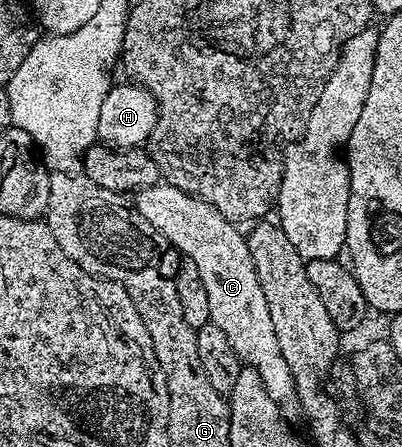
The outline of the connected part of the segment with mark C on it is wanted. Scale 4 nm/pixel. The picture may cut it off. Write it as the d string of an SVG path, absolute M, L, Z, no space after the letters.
M162 180L157 185L147 188L146 190L138 190L135 194L135 205L137 211L141 213L147 220L151 220L151 224L159 233L164 236L166 242L174 251L182 250L180 253L186 258L195 260L195 268L199 268L199 276L203 280L203 288L207 288L207 305L211 307L211 316L209 320L214 322L221 331L227 336L227 340L231 340L231 348L235 348L235 352L239 355L242 363L246 367L252 368L257 371L257 375L263 380L266 388L268 388L270 394L276 396L282 403L293 402L295 398L295 391L293 389L293 377L291 376L291 368L287 368L287 360L283 360L283 356L279 352L279 340L275 340L275 327L271 324L271 312L269 311L269 305L267 299L263 296L263 288L259 288L259 276L255 272L255 264L251 260L251 252L249 251L249 244L244 233L240 234L238 227L234 225L228 218L224 218L221 213L215 209L211 204L207 204L202 198L196 198L193 194L183 192L179 188L170 186L168 182Z

